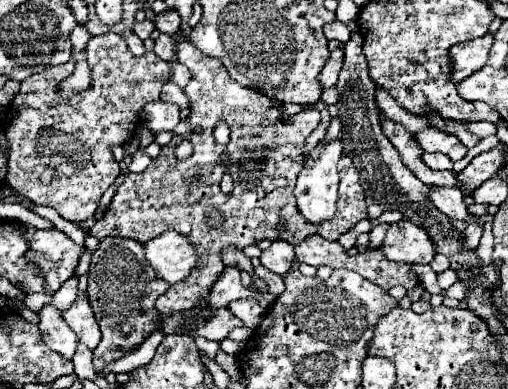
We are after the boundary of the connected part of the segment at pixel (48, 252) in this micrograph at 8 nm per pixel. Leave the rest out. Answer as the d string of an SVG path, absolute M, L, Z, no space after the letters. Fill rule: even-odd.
M27 226L25 236L31 244L31 260L43 270L45 290L53 294L67 278L73 276L73 270L87 246L75 244L59 230L35 230L33 226Z

